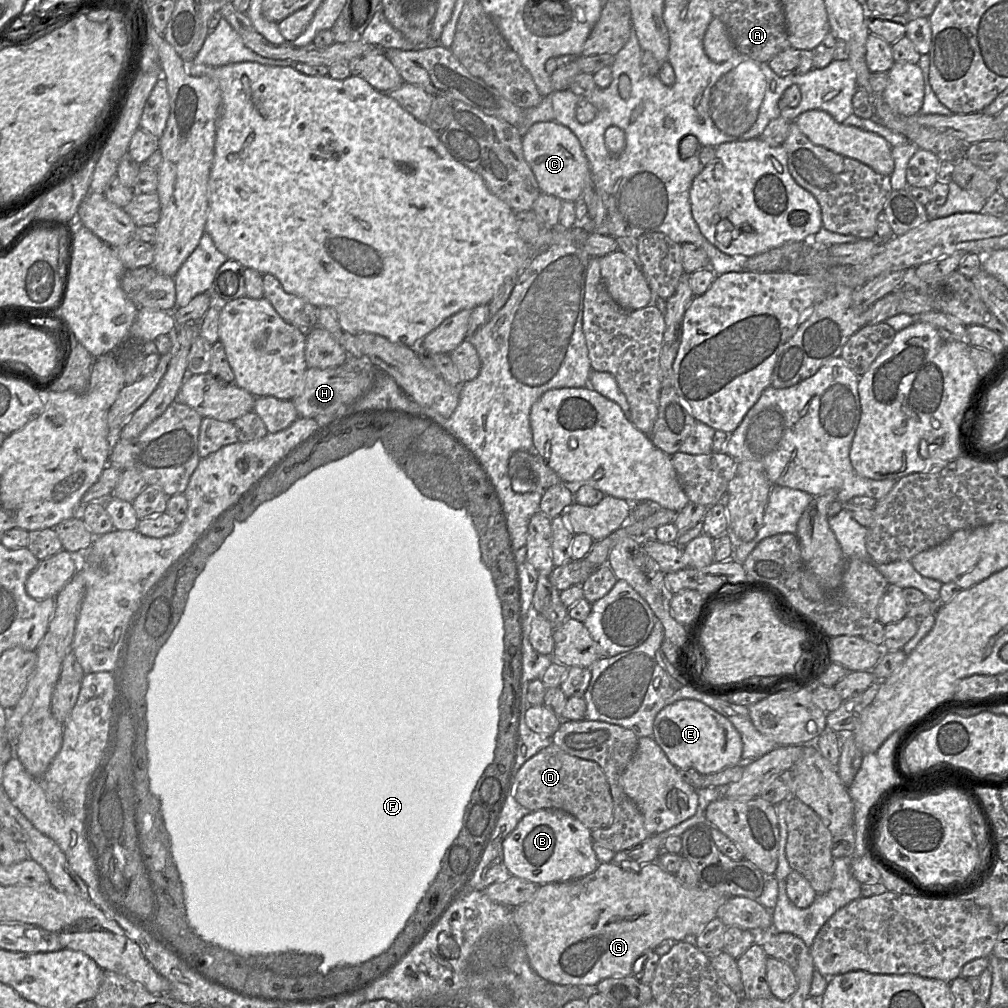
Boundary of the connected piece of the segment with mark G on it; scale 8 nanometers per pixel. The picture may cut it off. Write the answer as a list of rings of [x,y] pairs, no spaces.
[[[657,862],[635,866],[638,868],[628,868],[629,866],[619,866],[610,863],[600,863],[596,870],[582,878],[565,881],[551,882],[539,886],[535,895],[527,902],[512,908],[513,917],[520,930],[522,942],[525,946],[531,968],[542,978],[557,984],[576,985],[584,987],[595,986],[603,979],[609,977],[624,977],[634,973],[635,961],[646,951],[654,950],[661,942],[671,940],[674,942],[691,940],[714,918],[717,917],[718,908],[730,897],[716,893],[712,890],[701,887],[685,887],[675,874],[662,868]]]

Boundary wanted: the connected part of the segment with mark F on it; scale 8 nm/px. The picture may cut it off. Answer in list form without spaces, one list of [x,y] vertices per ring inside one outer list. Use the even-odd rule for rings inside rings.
[[[381,442],[315,469],[284,494],[260,505],[248,520],[235,525],[232,534],[209,559],[190,591],[179,623],[156,657],[149,674],[147,693],[151,788],[162,801],[174,857],[183,883],[187,918],[194,930],[206,941],[242,956],[287,950],[319,953],[323,956],[319,966],[321,973],[328,972],[338,964],[360,963],[385,951],[402,930],[436,876],[445,850],[460,831],[464,808],[477,780],[493,759],[499,716],[498,698],[502,690],[503,635],[500,601],[491,573],[481,561],[476,531],[467,512],[452,509],[441,501],[422,495]]]

